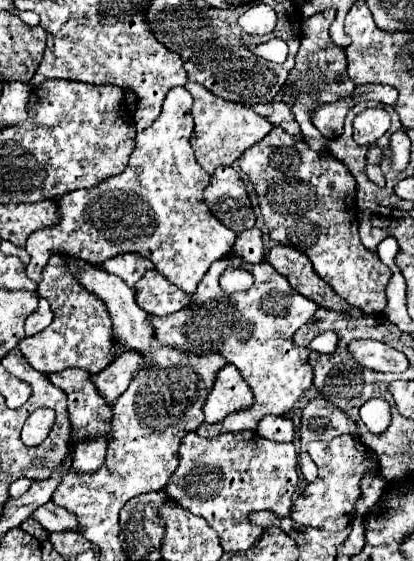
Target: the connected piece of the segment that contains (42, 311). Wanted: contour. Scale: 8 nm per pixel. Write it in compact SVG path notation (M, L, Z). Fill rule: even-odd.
M40 298L36 312L32 312L24 324L26 336L34 336L52 324L52 310L45 298Z

